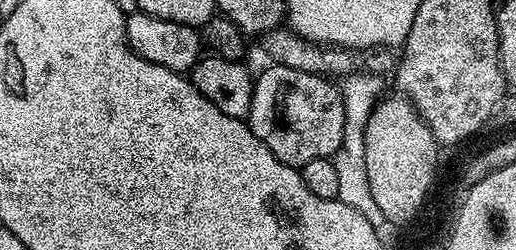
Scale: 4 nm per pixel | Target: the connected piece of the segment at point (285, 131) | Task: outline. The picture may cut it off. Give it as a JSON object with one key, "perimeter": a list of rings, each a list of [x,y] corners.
{"perimeter":[[[273,63],[254,77],[248,124],[256,139],[286,165],[301,167],[312,159],[333,158],[344,139],[346,108],[341,88],[333,80],[308,71],[292,71]]]}

